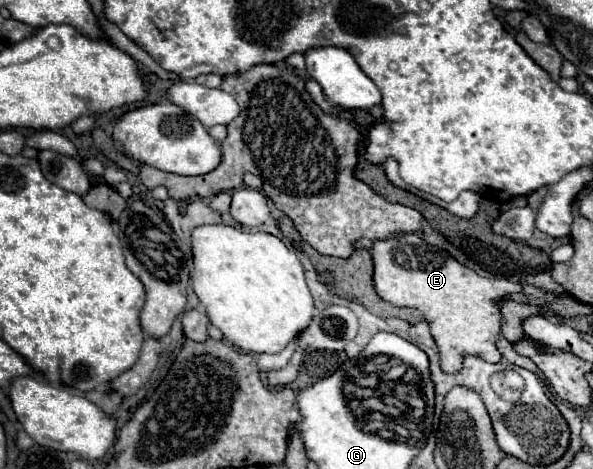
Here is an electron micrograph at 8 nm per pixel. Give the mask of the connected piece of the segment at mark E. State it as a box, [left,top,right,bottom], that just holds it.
[371,233,521,373]

